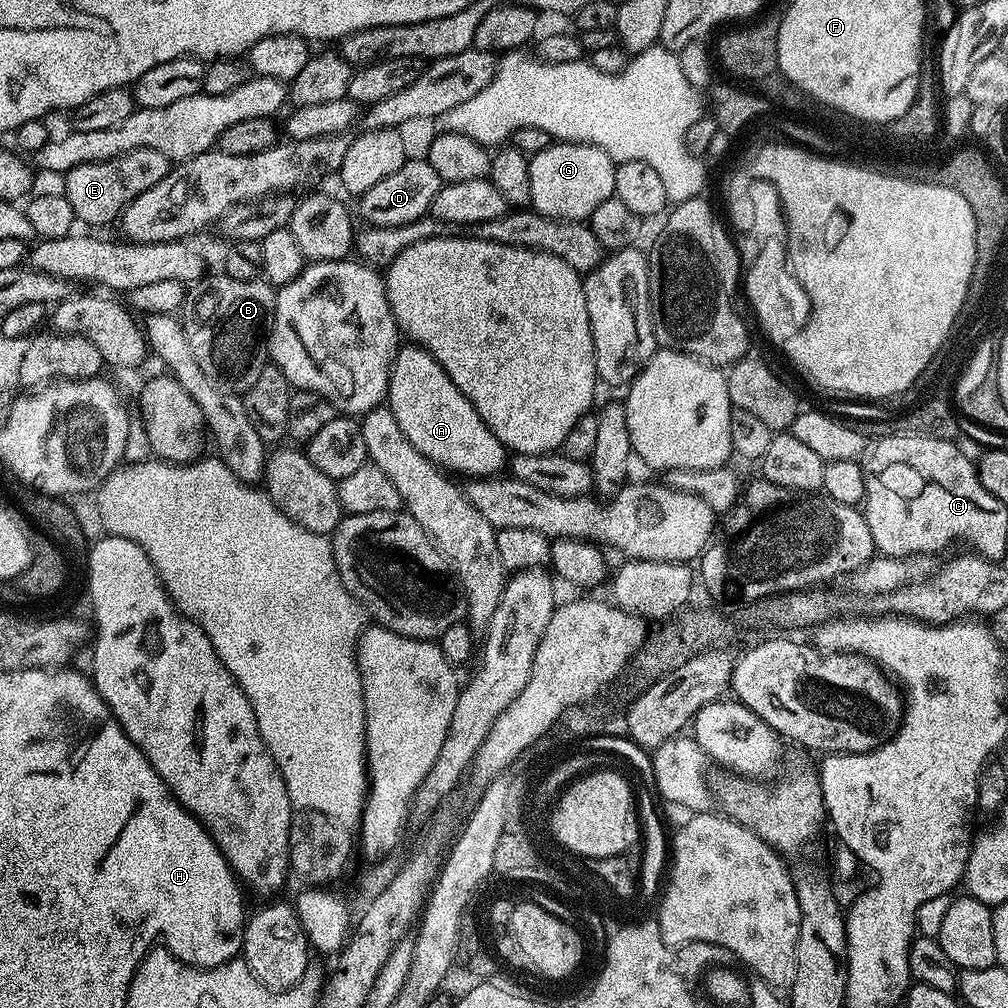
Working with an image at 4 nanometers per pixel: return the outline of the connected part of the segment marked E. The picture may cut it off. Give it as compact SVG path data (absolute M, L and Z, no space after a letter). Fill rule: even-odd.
M139 148L115 156L112 160L83 164L70 170L63 177L62 195L68 199L74 210L77 221L84 224L108 224L117 219L128 207L128 203L138 194L150 190L170 171L170 162L166 154L158 154L158 150Z

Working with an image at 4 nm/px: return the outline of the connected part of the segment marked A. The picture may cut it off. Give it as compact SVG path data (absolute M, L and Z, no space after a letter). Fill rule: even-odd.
M404 346L397 351L392 363L386 406L394 414L398 426L402 426L402 434L410 438L414 450L421 452L426 459L441 469L452 474L461 472L464 478L496 478L503 473L500 472L503 468L505 471L510 456L503 442L488 429L486 422L482 422L478 410L474 410L466 394L462 394L462 390L454 386L450 374L442 370L439 362L426 349Z

